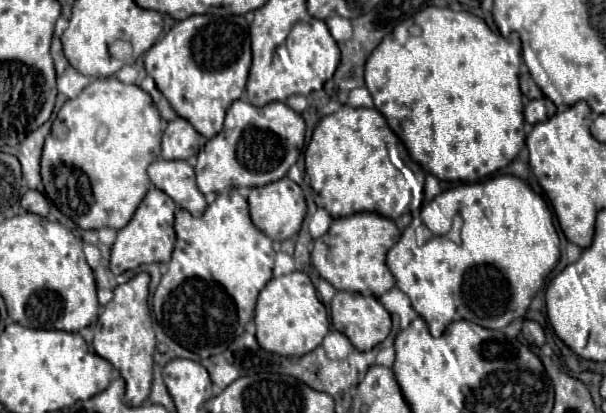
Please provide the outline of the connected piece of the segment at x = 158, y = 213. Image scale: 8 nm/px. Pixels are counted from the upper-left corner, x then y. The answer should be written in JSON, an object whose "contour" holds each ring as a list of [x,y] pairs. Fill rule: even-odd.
{"contour":[[[152,187],[140,207],[136,209],[134,217],[126,227],[118,231],[118,237],[112,245],[112,257],[110,257],[110,269],[118,275],[128,269],[136,269],[144,263],[168,263],[172,249],[174,249],[176,233],[174,233],[174,201],[160,189]]]}

